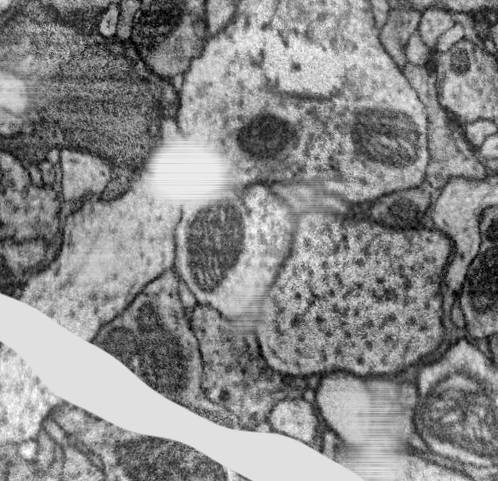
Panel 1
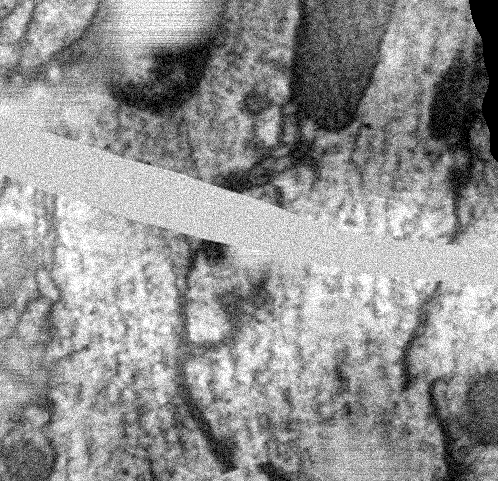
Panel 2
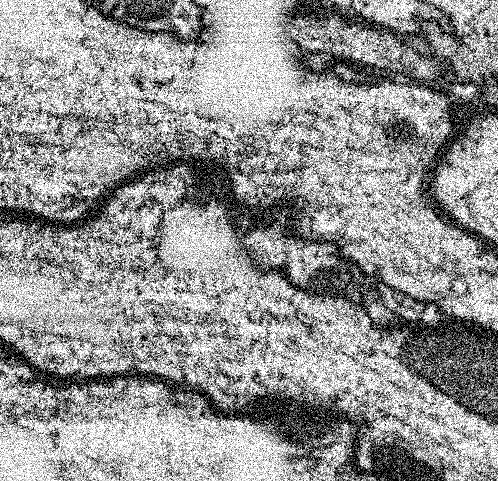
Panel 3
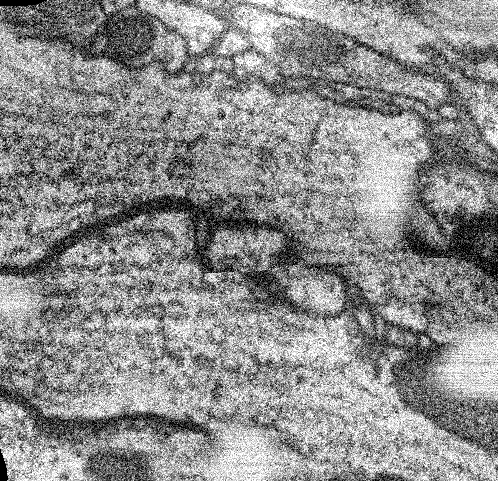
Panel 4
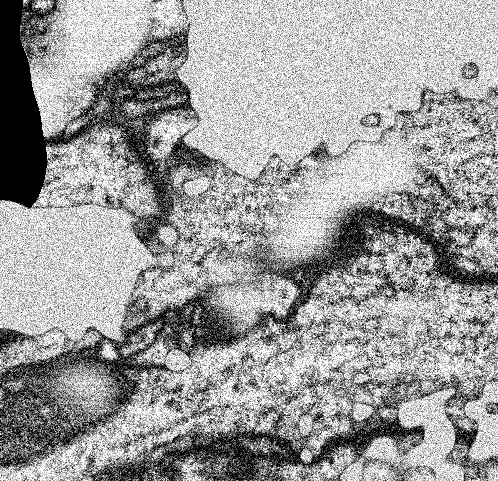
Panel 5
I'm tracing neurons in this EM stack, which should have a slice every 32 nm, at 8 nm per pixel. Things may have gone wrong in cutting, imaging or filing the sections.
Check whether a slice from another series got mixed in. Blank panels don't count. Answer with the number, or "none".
1

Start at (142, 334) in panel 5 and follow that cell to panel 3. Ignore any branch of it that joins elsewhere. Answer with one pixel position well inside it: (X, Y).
(408, 309)

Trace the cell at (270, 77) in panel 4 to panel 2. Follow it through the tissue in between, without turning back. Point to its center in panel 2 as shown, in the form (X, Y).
(35, 326)

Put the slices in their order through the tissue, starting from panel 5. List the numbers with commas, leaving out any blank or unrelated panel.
5, 3, 4, 2

